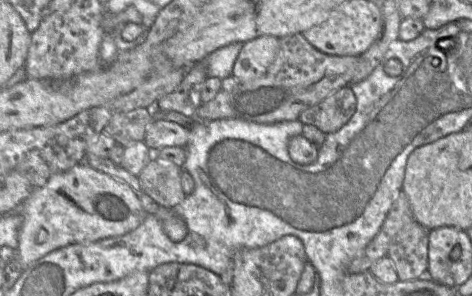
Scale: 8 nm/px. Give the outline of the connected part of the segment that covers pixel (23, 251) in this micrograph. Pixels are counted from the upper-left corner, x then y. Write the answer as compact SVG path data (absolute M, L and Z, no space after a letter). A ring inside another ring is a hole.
M86 163L52 175L45 186L35 188L21 204L23 218L17 258L22 272L56 249L71 244L91 244L122 236L136 229L146 218L137 192L126 183L97 171Z

